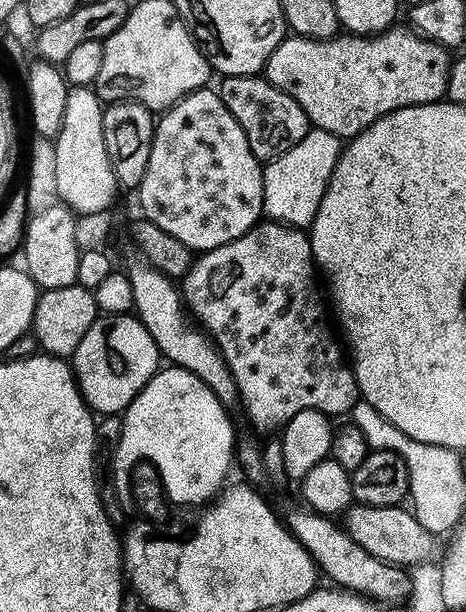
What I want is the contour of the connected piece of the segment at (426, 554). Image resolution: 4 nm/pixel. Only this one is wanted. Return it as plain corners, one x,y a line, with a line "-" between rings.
353,504
348,507
342,518
342,526
368,553
384,562
403,568
411,568
419,562
428,562
436,554
437,539
403,505
398,506
362,506

